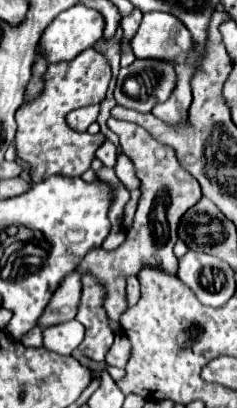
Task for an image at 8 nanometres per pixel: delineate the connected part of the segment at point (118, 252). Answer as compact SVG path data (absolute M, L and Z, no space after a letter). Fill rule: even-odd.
M108 119L108 127L118 133L120 137L120 147L122 153L130 157L136 169L136 177L140 179L140 201L138 209L134 215L134 221L126 229L126 239L120 247L114 251L106 251L102 247L96 247L82 259L78 265L80 275L92 275L100 281L104 287L104 309L110 319L118 321L122 315L126 295L126 279L132 275L138 275L142 267L160 267L160 271L166 271L168 275L176 275L178 271L178 259L172 251L172 247L178 241L178 221L180 217L198 203L202 197L200 183L178 163L174 151L162 143L158 143L146 129L142 129L136 123L130 121L118 121L118 119ZM160 153L160 157L158 157Z

